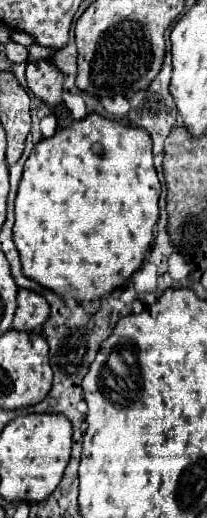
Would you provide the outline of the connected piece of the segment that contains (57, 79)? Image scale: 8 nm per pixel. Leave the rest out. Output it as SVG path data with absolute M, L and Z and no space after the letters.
M47 60L29 62L25 78L27 78L29 90L39 100L49 104L51 108L55 108L63 100L61 98L61 92L63 92L63 74L53 64L49 64Z

